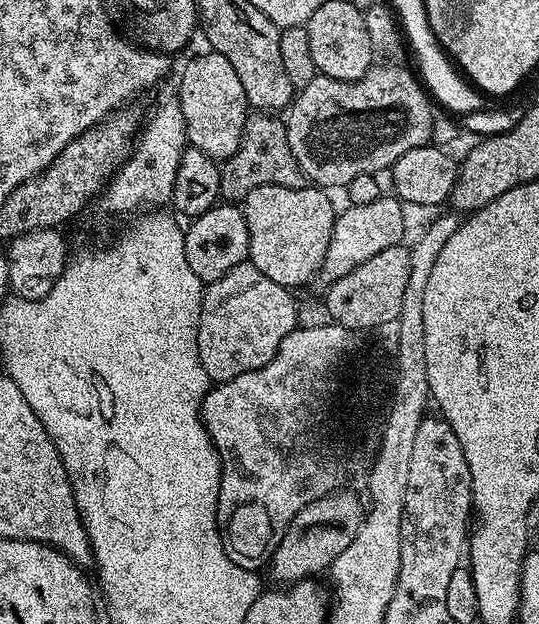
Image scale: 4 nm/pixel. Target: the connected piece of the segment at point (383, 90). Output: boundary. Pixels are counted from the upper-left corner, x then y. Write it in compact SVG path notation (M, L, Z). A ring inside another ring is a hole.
M401 63L374 64L354 81L340 81L319 75L311 79L307 87L296 90L284 118L287 143L291 143L291 155L295 155L295 163L299 163L306 178L314 186L329 191L340 190L349 185L355 175L381 175L409 148L430 144L435 118L434 102L424 84L415 76L414 70L404 69L397 64Z

